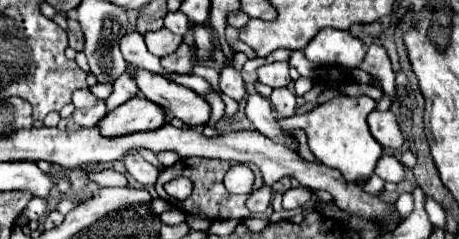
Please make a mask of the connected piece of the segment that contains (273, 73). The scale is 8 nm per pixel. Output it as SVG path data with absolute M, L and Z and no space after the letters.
M270 63L270 65L258 67L258 81L272 89L288 87L292 83L288 75L288 63Z

